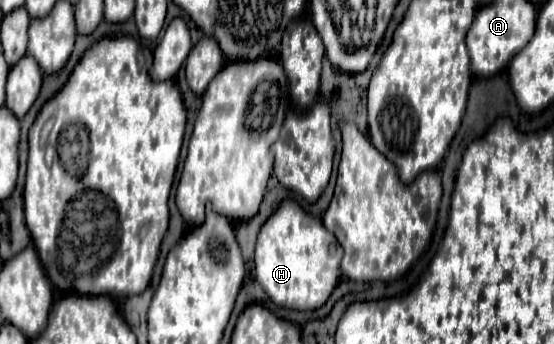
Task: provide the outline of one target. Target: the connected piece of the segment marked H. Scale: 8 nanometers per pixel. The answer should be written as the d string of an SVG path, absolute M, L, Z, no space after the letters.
M287 199L267 219L257 237L255 279L275 305L295 311L315 311L327 303L339 283L341 257L341 245L335 235L295 201Z

